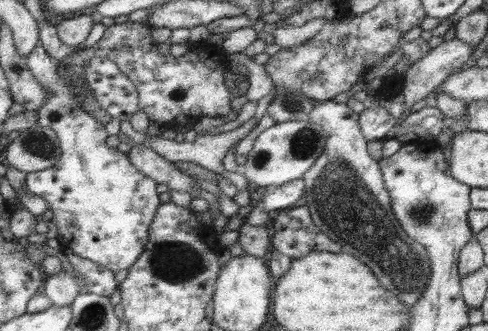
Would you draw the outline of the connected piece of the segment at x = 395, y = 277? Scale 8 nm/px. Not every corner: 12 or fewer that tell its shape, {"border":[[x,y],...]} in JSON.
{"border":[[358,114],[309,118],[325,146],[294,206],[407,308],[430,260],[391,210]]}

